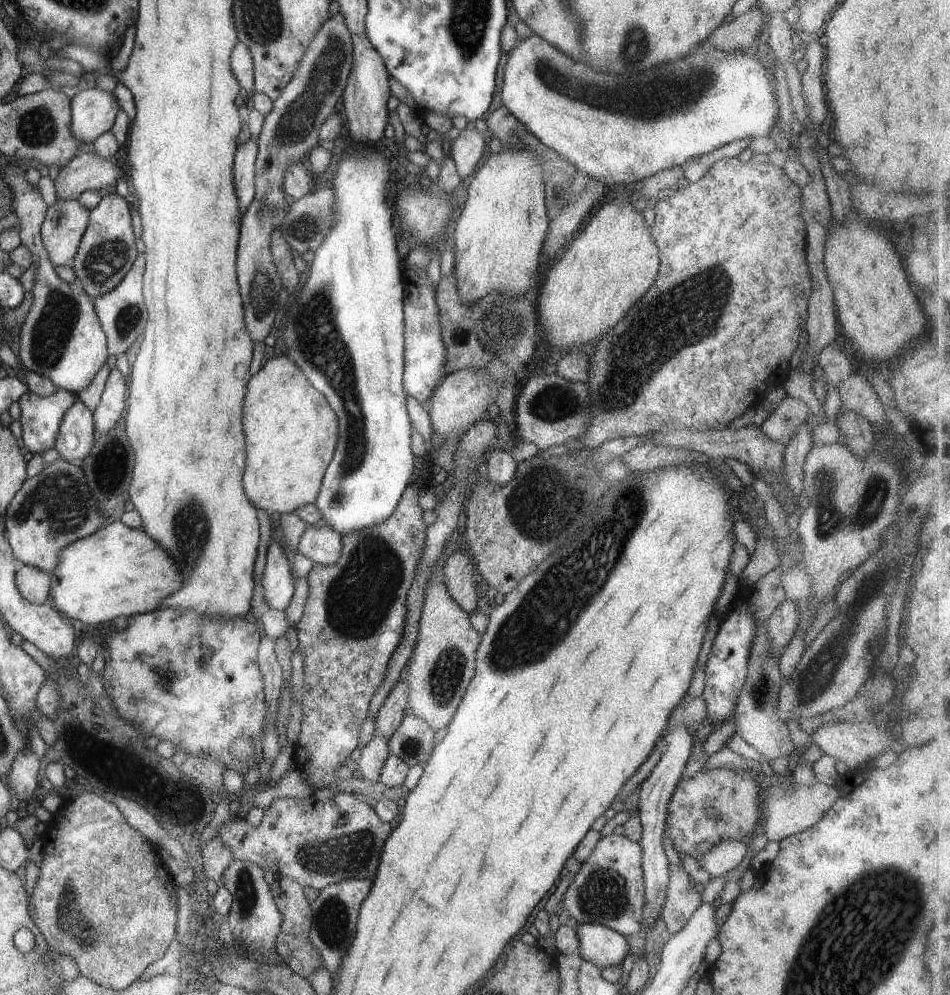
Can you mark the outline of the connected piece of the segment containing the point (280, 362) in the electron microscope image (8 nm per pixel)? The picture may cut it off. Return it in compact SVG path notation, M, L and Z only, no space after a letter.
M280 355L268 359L249 377L242 407L246 454L242 486L249 502L259 511L279 516L294 513L304 504L313 503L338 435L338 418L325 396L313 388L293 361Z

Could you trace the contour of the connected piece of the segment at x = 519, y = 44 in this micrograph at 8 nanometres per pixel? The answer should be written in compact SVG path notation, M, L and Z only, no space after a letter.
M537 35L517 40L515 46L507 53L508 59L503 70L503 84L501 89L501 102L507 110L525 126L533 136L537 137L545 146L555 150L563 159L571 163L577 170L585 173L605 185L631 184L636 180L643 180L660 170L665 170L675 165L686 166L687 162L699 158L701 154L707 154L723 144L741 138L752 138L768 136L773 124L777 120L777 104L775 103L774 80L769 80L765 74L765 68L761 63L751 57L750 52L738 53L718 51L705 43L694 46L683 58L669 61L667 64L659 64L651 68L634 72L630 75L609 76L601 71L591 70L587 66L581 66L579 62L571 62L569 57L554 46L541 40Z

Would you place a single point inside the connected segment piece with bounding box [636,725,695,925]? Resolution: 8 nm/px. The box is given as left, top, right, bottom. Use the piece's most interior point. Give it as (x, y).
(655, 790)

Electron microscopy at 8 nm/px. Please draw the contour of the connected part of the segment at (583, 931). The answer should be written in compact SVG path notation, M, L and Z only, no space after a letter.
M577 923L578 954L597 968L620 964L628 946L622 934L601 925Z

